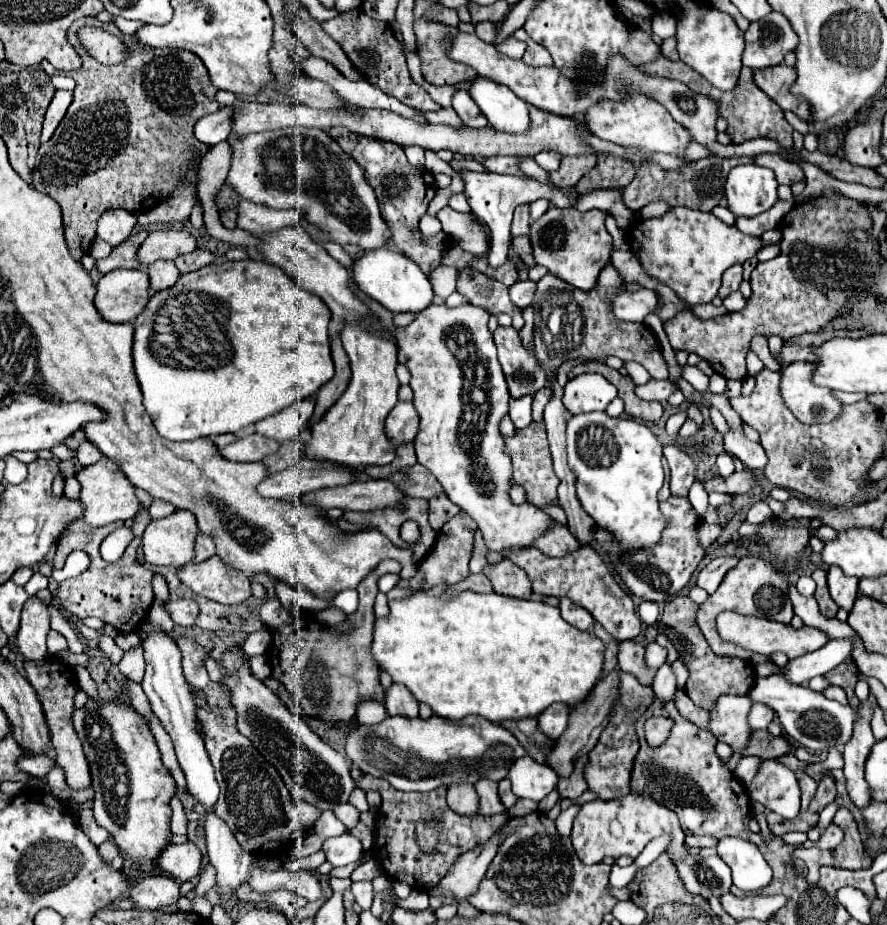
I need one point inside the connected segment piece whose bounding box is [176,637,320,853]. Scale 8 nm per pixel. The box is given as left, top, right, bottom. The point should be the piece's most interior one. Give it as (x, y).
(254, 801)

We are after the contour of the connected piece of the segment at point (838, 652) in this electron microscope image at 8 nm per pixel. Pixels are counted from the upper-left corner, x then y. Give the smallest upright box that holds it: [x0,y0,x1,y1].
[784,639,854,685]

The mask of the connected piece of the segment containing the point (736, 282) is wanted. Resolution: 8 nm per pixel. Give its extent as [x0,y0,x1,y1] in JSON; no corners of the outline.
[718,265,742,299]

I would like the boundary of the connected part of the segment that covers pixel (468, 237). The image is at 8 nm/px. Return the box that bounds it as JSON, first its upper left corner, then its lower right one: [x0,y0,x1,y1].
[438,207,486,255]

